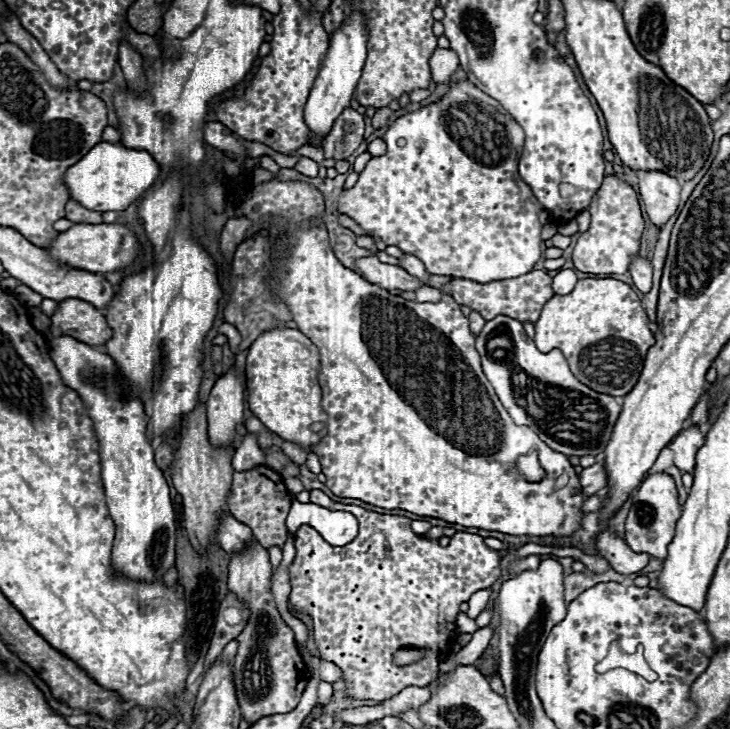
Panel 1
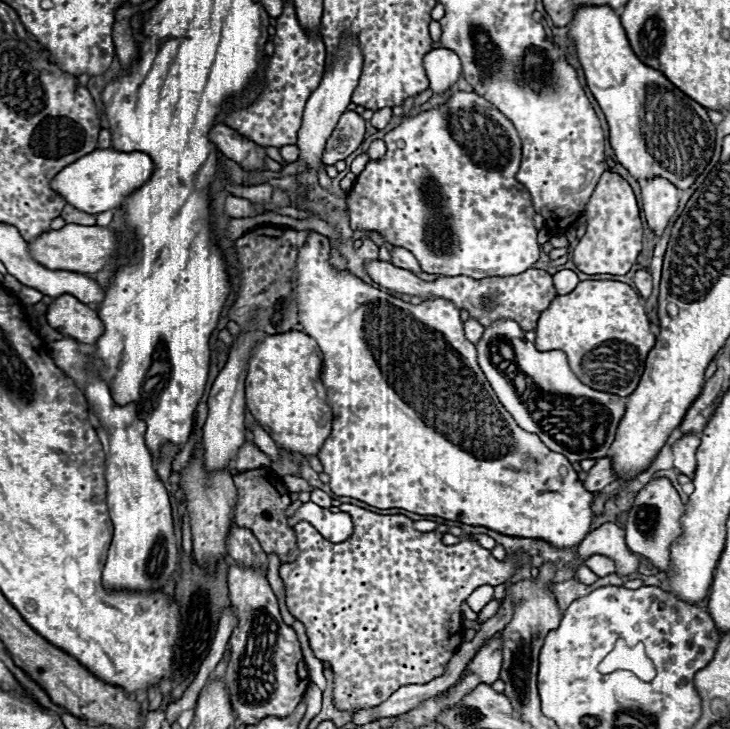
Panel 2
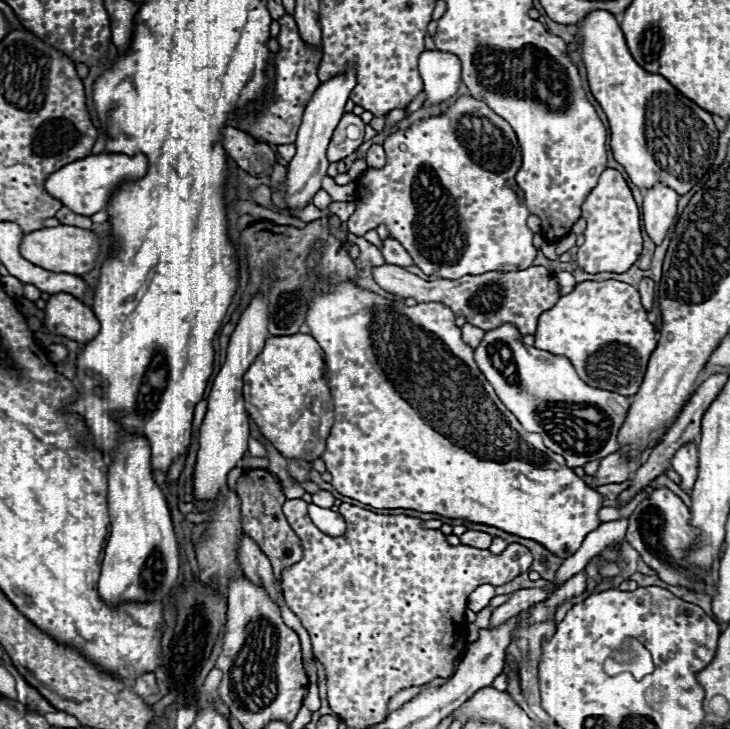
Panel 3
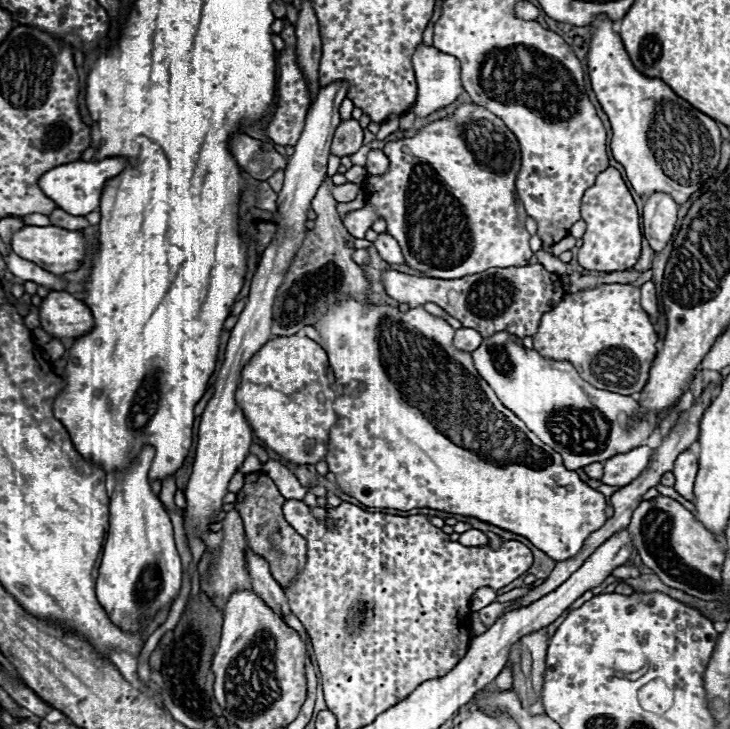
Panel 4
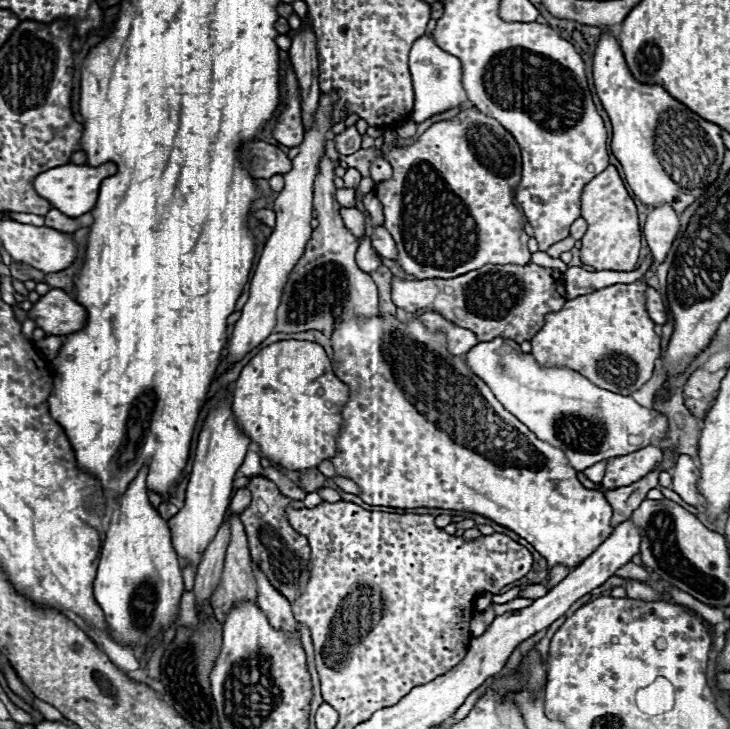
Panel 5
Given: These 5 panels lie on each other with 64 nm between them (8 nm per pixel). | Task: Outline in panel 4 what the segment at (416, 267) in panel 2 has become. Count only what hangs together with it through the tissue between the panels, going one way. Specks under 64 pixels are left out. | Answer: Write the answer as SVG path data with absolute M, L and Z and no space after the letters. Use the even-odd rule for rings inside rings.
M380 234L378 240L374 242L376 250L380 252L380 256L388 262L388 264L404 264L404 254L398 246L398 242L390 236L390 234Z

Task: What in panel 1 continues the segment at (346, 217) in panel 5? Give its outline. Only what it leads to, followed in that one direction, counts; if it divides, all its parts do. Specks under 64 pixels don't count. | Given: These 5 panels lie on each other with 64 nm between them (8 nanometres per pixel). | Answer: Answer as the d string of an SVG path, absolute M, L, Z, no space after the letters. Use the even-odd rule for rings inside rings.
M456 80L450 82L448 92L438 100L432 102L416 112L408 112L400 118L396 118L392 122L392 126L386 130L384 134L384 142L388 144L388 150L384 156L376 156L372 158L366 168L360 172L360 180L348 188L342 190L340 198L338 198L338 212L350 216L364 232L378 236L386 246L398 246L400 250L404 250L406 254L412 254L416 258L420 258L426 266L426 270L430 274L438 274L438 276L454 276L454 278L468 278L468 280L476 280L476 282L494 282L494 280L506 280L506 278L516 278L520 274L526 274L532 270L532 266L538 262L538 258L542 256L542 238L540 238L540 230L542 224L538 220L538 214L544 210L538 200L534 198L530 186L520 178L518 174L518 160L522 154L522 146L524 146L524 130L522 126L500 106L500 102L496 102L494 98L490 98L488 94L484 94L480 88L476 88L472 82L468 80Z

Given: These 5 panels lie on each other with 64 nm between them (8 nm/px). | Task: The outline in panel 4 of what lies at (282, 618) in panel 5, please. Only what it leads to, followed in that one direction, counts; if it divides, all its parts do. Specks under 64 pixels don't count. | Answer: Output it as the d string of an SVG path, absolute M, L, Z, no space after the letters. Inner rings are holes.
M246 548L246 566L248 566L250 582L252 582L252 588L256 590L256 594L260 594L260 598L264 598L264 602L268 602L268 606L272 606L272 610L276 610L276 614L280 614L280 616L290 614L284 590L272 578L268 562L262 556L258 556L256 552L252 552L250 548Z

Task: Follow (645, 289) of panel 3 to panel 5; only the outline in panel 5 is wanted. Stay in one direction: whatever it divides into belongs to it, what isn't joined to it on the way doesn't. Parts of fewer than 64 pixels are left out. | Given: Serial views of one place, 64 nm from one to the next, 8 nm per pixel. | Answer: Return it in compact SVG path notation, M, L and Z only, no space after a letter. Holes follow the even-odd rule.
M652 286L646 288L646 310L648 310L650 318L652 318L656 324L664 324L664 322L668 320L668 316L666 316L666 308L664 308L664 302L662 302L660 294L658 294Z

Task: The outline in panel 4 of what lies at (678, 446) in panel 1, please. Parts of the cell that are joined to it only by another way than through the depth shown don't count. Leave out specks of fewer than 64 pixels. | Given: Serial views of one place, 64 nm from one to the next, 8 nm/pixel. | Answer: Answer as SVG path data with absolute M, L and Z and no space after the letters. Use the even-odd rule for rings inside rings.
M684 450L678 454L676 462L674 462L674 476L676 476L676 484L674 488L688 500L694 500L694 480L698 474L698 456L692 450Z

